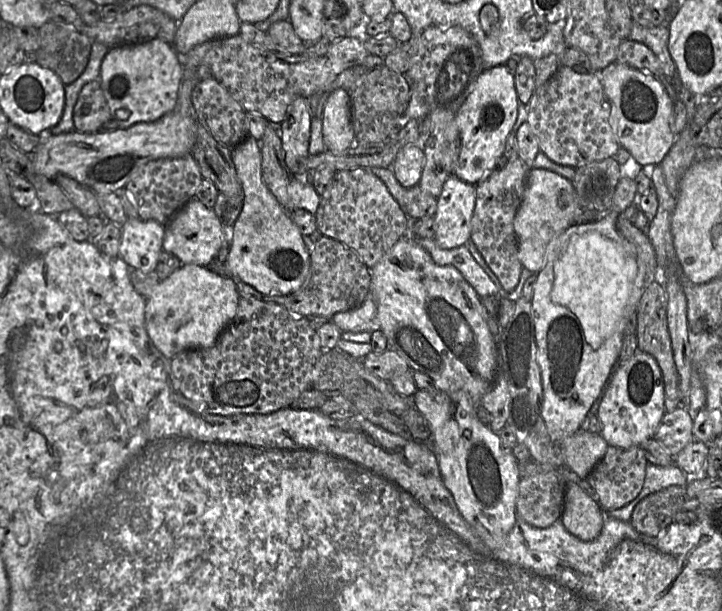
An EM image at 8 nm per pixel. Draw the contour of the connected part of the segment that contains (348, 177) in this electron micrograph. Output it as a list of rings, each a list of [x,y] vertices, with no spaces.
[[[371,170],[336,171],[315,212],[317,230],[354,250],[372,269],[408,233],[409,219],[383,181]]]

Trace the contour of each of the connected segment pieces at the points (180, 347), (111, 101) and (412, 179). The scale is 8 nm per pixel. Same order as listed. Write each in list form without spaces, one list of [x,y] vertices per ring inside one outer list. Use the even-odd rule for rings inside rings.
[[[186,264],[160,280],[151,295],[145,298],[147,334],[165,358],[173,358],[183,351],[215,344],[236,316],[241,297],[235,279],[222,277],[207,266]]]
[[[155,38],[111,47],[102,61],[99,81],[111,118],[118,121],[118,129],[123,129],[140,122],[154,122],[174,110],[182,65],[174,47]]]
[[[407,145],[397,153],[391,170],[401,186],[409,189],[419,184],[425,154],[421,145]]]

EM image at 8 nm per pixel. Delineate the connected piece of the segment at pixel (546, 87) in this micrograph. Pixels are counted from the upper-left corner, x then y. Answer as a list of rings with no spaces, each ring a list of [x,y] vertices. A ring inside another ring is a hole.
[[[560,66],[545,84],[535,90],[530,103],[526,106],[528,109],[526,123],[536,136],[540,151],[559,165],[578,168],[615,157],[620,148],[611,125],[612,106],[599,78],[599,72],[582,74],[574,71],[572,67]]]

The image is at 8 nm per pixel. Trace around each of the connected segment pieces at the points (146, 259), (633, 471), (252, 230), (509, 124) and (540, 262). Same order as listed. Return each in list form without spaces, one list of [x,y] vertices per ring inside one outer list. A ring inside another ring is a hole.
[[[127,218],[122,226],[119,257],[143,273],[155,271],[163,250],[165,226],[155,220]]]
[[[609,446],[604,457],[587,477],[601,508],[603,510],[619,509],[633,501],[643,488],[647,465],[647,458],[640,447],[622,449]]]
[[[252,137],[232,147],[232,159],[243,190],[243,208],[229,228],[228,265],[233,276],[265,295],[297,291],[310,273],[310,253],[291,214],[280,204],[263,180],[261,143]]]
[[[506,65],[483,70],[456,115],[461,149],[453,169],[454,176],[476,185],[495,169],[496,161],[503,154],[507,137],[517,119],[519,103],[514,74]]]
[[[531,168],[526,178],[522,202],[513,222],[518,240],[518,257],[523,268],[537,274],[544,267],[549,242],[577,223],[582,213],[571,180],[549,170]]]

